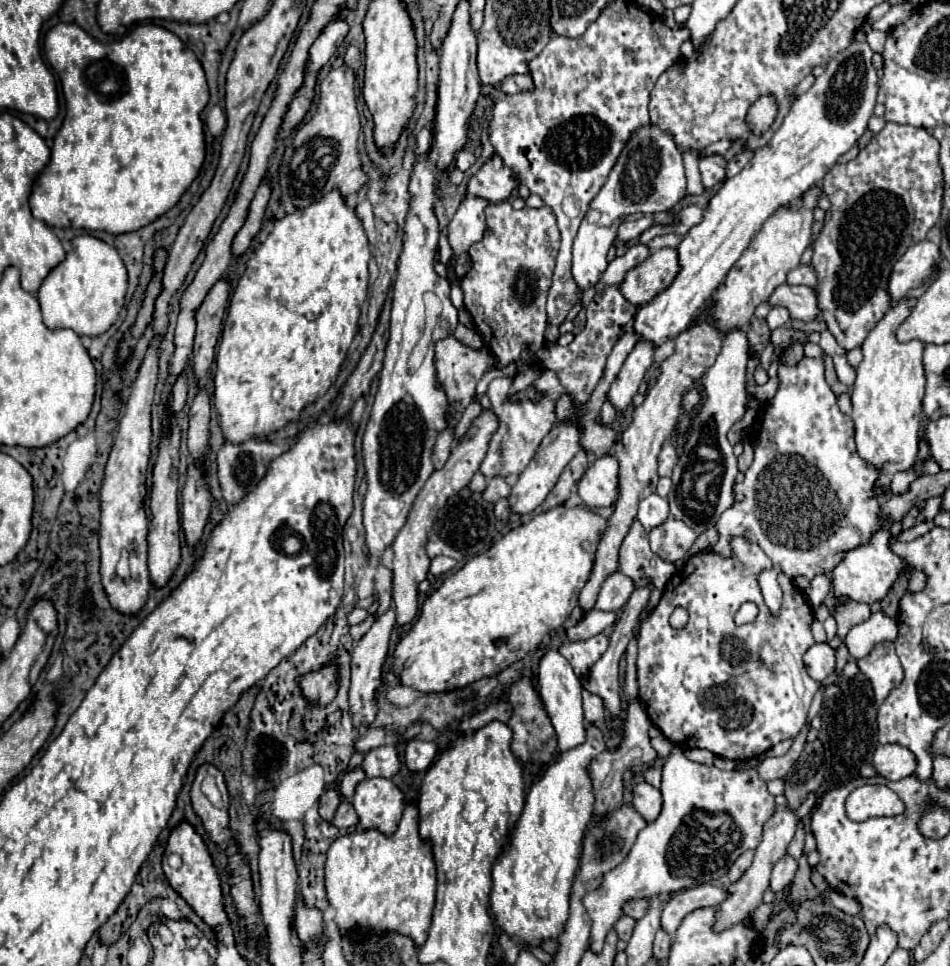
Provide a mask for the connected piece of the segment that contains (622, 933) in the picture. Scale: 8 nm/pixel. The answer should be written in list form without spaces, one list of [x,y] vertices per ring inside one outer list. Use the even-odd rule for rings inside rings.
[[[624,915],[618,923],[616,923],[616,933],[618,933],[618,937],[622,939],[622,941],[628,941],[630,937],[632,937],[632,931],[634,931],[634,925],[636,925],[636,921],[634,919],[630,919],[628,915]]]

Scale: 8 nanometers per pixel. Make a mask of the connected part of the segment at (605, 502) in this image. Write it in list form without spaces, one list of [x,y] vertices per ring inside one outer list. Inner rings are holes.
[[[612,455],[594,459],[578,483],[578,495],[588,507],[614,507],[620,497],[618,459]]]

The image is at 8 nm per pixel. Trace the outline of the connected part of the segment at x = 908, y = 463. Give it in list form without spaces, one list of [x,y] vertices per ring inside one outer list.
[[[902,297],[896,305],[890,305],[886,315],[870,331],[862,345],[862,363],[856,369],[856,381],[852,387],[852,421],[856,425],[858,455],[870,465],[880,467],[878,487],[888,487],[890,479],[898,471],[906,471],[914,465],[920,439],[920,423],[924,421],[924,365],[922,365],[922,341],[900,343],[896,331],[900,323],[916,307],[916,297]]]

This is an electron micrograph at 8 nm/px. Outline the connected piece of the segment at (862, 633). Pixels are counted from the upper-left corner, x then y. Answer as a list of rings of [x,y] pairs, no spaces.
[[[878,611],[878,613],[872,613],[868,621],[854,625],[848,631],[844,643],[854,659],[862,659],[874,649],[874,645],[882,641],[894,642],[897,636],[897,621],[886,617],[882,611]]]

